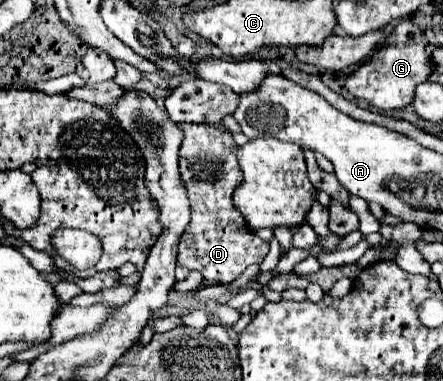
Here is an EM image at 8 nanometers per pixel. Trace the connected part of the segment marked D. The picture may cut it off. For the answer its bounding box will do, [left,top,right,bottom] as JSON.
[178,124,268,284]

